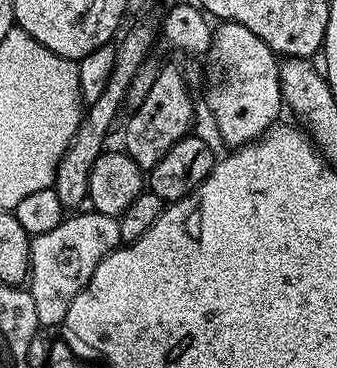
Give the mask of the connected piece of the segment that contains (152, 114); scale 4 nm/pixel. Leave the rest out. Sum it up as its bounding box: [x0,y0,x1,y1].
[124,66,194,167]

